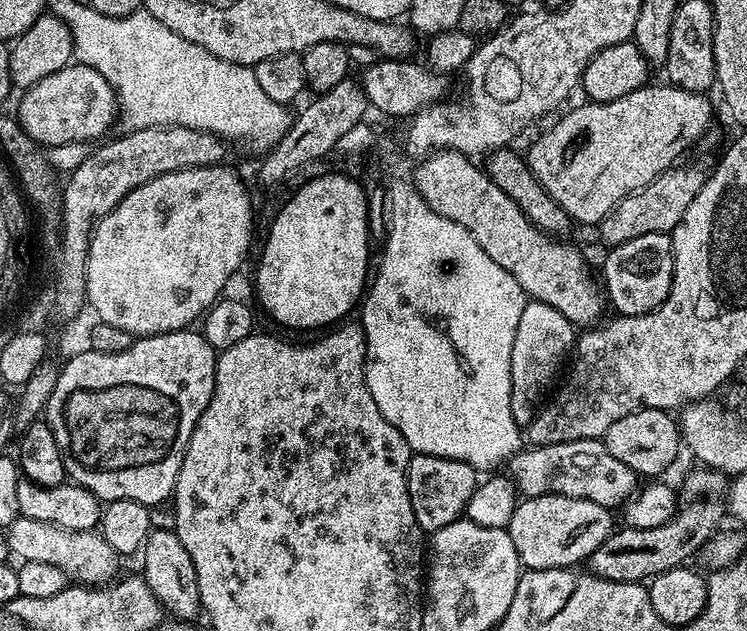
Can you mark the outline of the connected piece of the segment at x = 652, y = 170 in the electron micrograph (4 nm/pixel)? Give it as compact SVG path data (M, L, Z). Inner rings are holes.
M649 82L632 94L622 94L612 102L583 102L572 108L561 120L556 120L526 152L528 168L538 182L554 200L572 218L577 225L599 225L610 210L622 198L639 192L642 186L654 182L658 174L673 167L681 159L680 155L703 134L712 120L712 104L703 92L682 90L671 82L655 84Z

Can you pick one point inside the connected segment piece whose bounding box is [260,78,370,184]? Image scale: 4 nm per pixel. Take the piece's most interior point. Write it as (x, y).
(319, 126)

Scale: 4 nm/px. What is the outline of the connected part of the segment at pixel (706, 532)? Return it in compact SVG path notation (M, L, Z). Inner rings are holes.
M696 466L696 469L678 484L676 498L676 513L672 520L662 526L652 528L630 528L627 526L613 531L598 550L590 557L591 571L596 575L613 580L614 582L647 581L649 578L665 572L671 568L687 565L688 560L699 553L700 547L713 534L721 531L725 523L726 505L728 502L729 477L713 468ZM721 523L721 524L720 524Z

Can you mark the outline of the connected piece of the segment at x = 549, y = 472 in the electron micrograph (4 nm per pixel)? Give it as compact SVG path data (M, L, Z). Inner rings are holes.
M603 439L525 447L507 461L506 472L521 497L551 494L582 498L598 502L598 506L609 510L616 510L627 504L638 488L636 472L630 470L626 462L618 462L618 458L614 458L614 454L606 450Z

